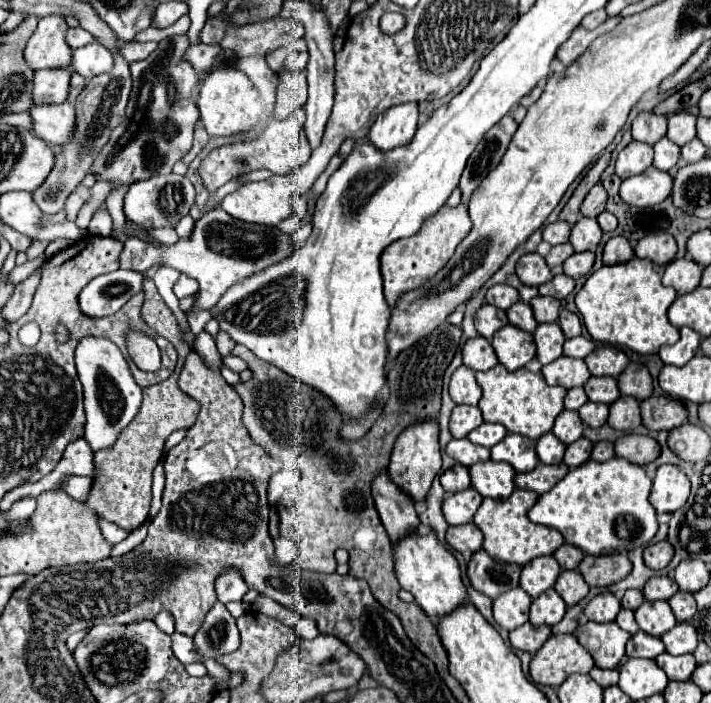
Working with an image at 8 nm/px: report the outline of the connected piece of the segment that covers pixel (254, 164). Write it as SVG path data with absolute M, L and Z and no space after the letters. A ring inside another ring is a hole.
M298 108L290 118L286 118L284 122L272 120L256 138L252 140L244 140L244 142L234 142L228 146L220 146L214 148L206 158L204 158L204 166L200 166L200 176L204 180L204 186L208 188L210 196L216 194L216 190L226 184L228 180L248 174L252 170L260 170L266 168L274 174L290 174L294 172L298 166L306 164L312 150L306 142L306 134L302 130L306 120L306 110Z

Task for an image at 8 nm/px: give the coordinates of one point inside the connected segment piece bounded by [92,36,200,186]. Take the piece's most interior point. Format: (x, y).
(160, 119)

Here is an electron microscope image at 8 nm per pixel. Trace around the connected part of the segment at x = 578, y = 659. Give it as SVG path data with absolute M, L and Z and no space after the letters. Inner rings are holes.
M552 634L530 662L534 684L560 686L568 674L588 674L594 668L592 656L580 646L574 634Z

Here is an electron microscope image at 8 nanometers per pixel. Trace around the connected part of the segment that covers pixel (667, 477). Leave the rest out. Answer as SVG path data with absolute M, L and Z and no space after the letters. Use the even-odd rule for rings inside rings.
M662 464L656 472L654 486L650 492L650 502L656 512L676 512L680 510L690 494L688 476L672 464Z

